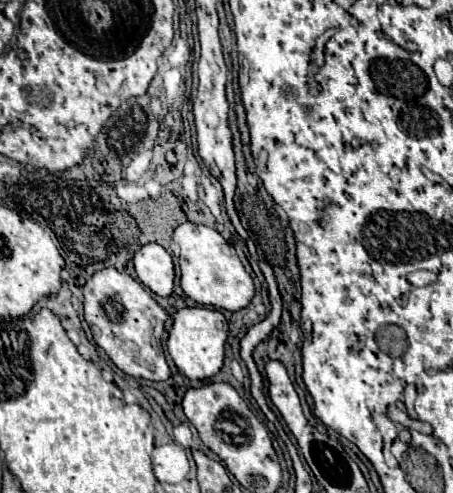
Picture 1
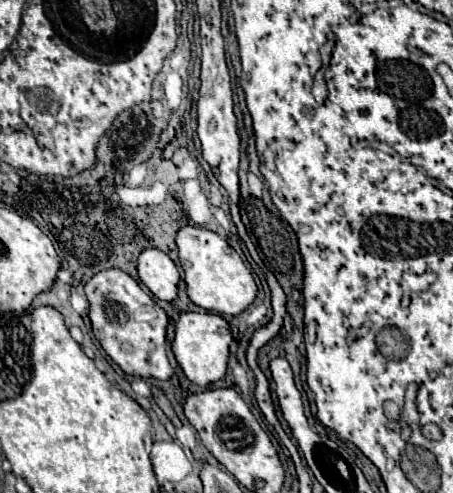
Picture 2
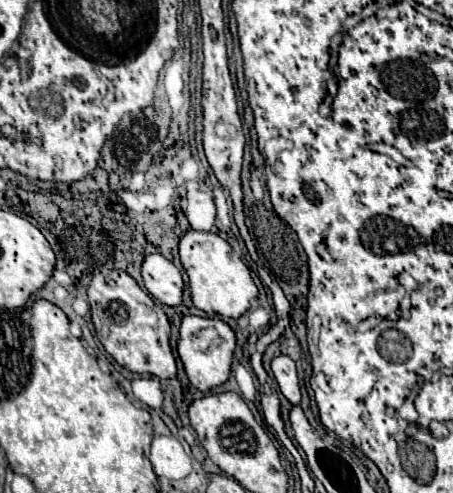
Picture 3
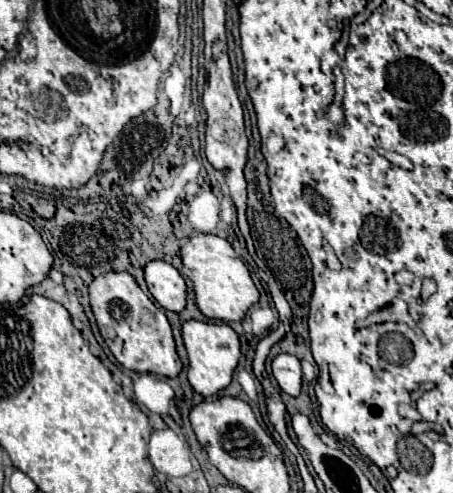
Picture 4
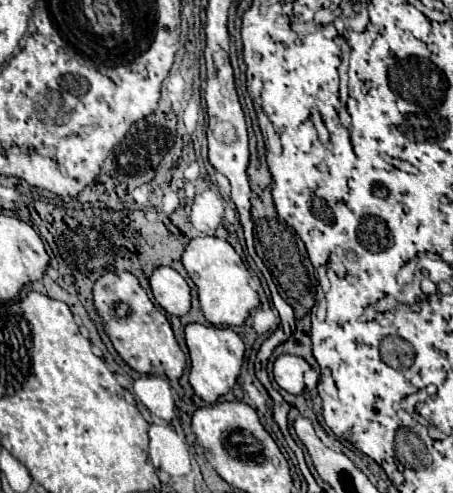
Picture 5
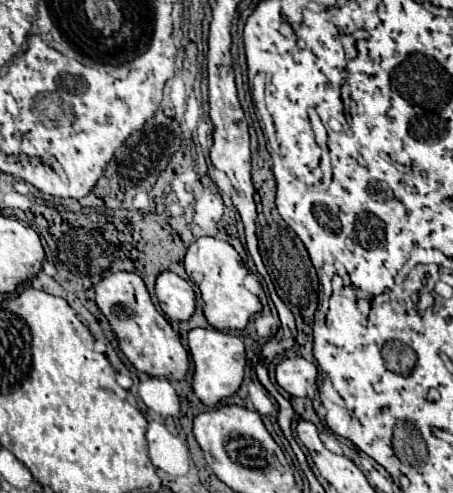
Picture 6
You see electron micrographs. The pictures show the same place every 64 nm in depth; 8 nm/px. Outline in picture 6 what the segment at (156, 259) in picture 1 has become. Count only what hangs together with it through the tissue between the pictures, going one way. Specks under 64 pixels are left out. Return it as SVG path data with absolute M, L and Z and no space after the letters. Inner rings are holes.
M162 272L156 278L156 296L160 308L172 320L188 320L194 312L192 286L174 272Z

